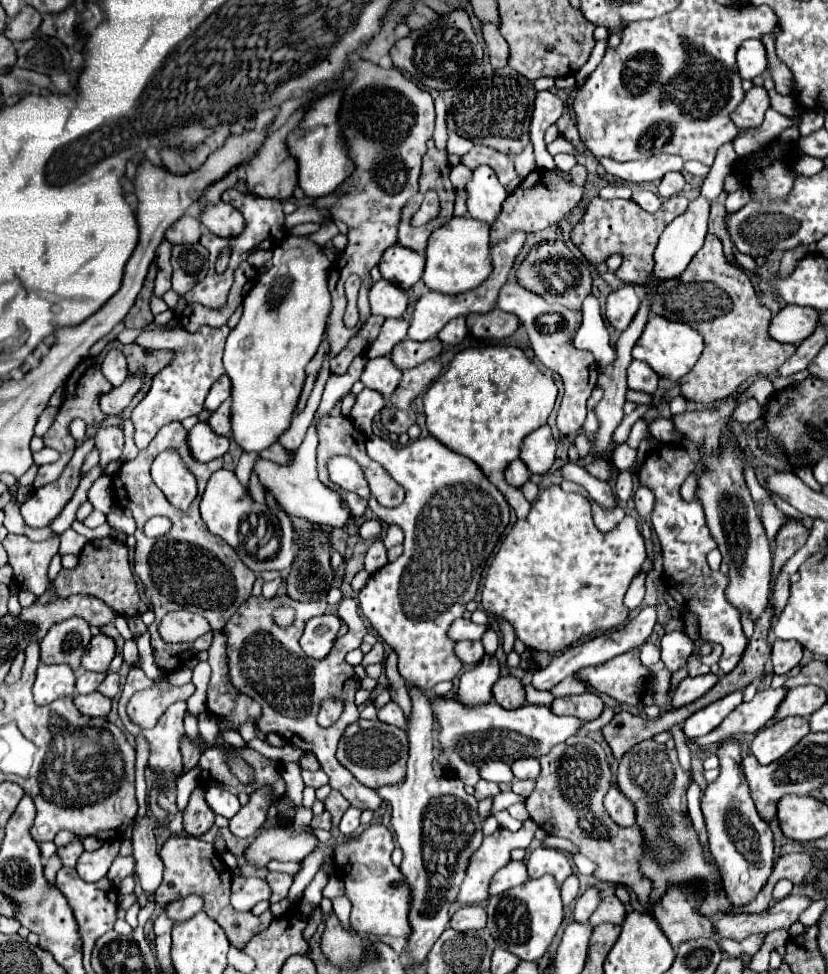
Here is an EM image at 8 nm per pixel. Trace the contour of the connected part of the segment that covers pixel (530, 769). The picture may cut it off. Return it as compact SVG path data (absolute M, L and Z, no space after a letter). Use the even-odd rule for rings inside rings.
M519 759L511 763L511 769L517 779L531 779L539 775L539 761L537 759Z

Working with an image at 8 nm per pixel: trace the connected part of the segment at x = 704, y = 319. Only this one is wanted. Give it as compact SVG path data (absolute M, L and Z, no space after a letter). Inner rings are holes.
M707 235L705 245L695 253L691 265L675 279L679 287L659 287L653 299L653 313L671 321L683 321L699 331L705 339L705 351L697 365L679 381L681 395L693 403L715 403L735 393L735 389L753 375L765 375L775 381L777 389L789 387L809 377L809 371L795 373L791 377L777 377L779 365L783 365L793 353L795 345L783 345L767 335L773 313L761 305L759 295L753 289L749 277L735 265L731 265L721 251L721 241L715 235ZM713 283L715 287L691 287Z

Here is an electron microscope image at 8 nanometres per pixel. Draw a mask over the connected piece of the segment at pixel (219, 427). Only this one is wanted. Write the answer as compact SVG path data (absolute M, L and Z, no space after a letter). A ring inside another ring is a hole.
M227 399L207 423L217 435L231 435L231 399Z

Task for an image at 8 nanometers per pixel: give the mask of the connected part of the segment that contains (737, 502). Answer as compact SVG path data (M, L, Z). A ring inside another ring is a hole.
M727 447L721 457L715 453L709 459L705 471L699 473L697 499L703 503L711 535L717 541L723 561L729 565L729 585L725 589L727 601L737 607L739 613L749 613L749 617L755 621L769 605L771 551L763 523L745 485L741 461L731 451L731 447Z

